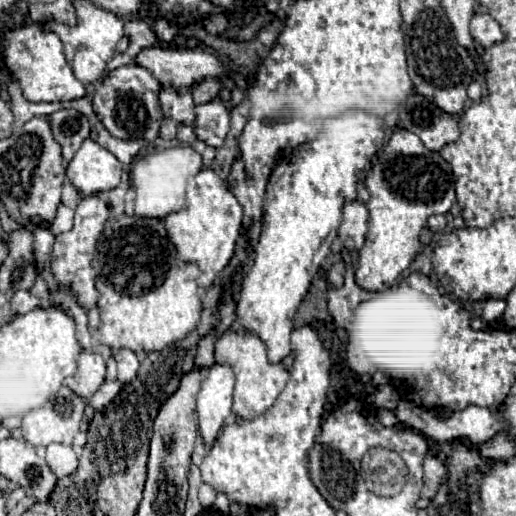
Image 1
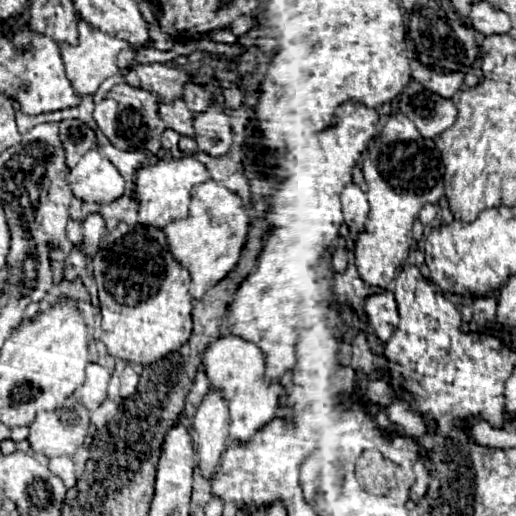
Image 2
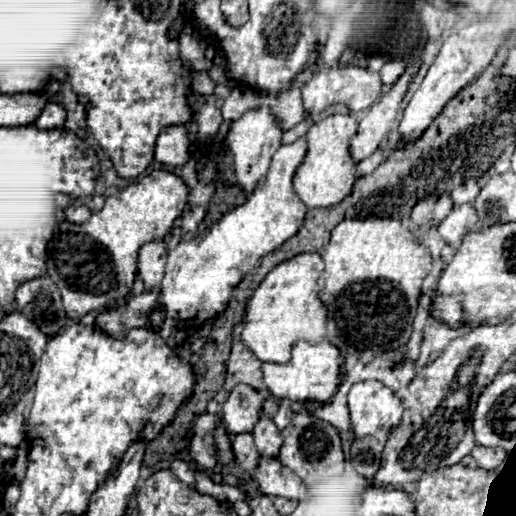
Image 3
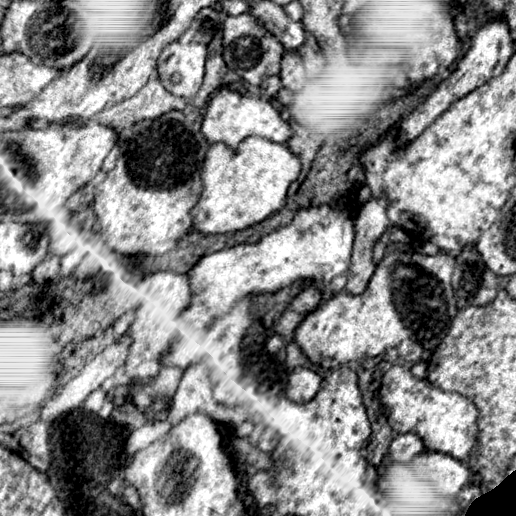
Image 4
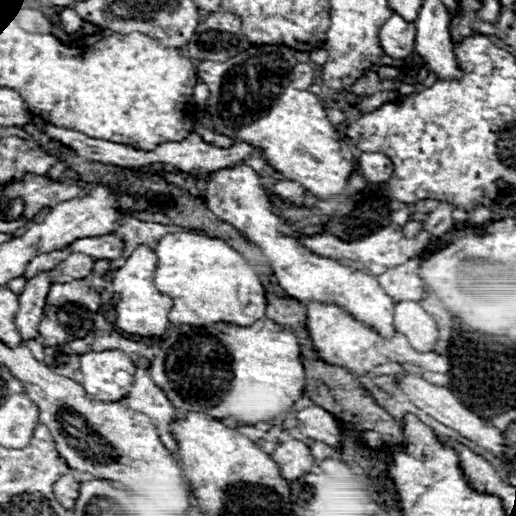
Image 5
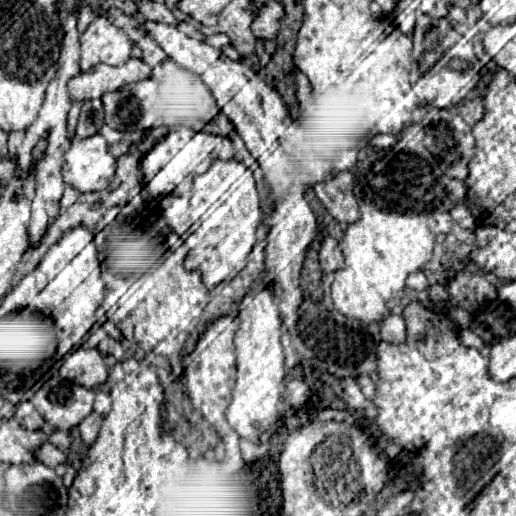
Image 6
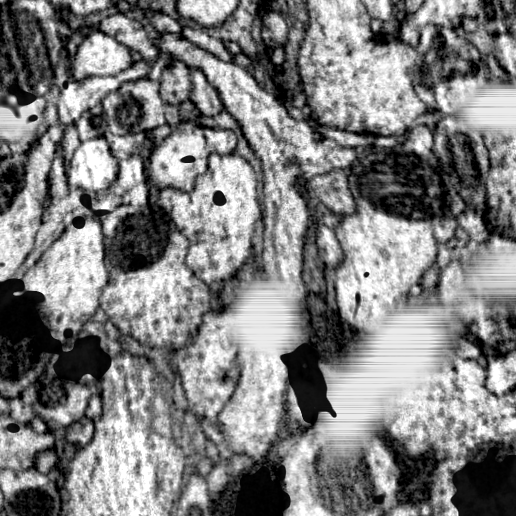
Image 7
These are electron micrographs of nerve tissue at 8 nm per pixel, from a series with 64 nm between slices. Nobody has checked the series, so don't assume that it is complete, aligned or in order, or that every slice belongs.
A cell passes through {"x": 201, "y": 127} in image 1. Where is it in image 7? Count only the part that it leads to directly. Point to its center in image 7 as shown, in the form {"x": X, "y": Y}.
{"x": 205, "y": 97}

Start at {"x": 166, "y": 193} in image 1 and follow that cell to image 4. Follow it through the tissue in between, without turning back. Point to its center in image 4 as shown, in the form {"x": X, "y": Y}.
{"x": 231, "y": 117}

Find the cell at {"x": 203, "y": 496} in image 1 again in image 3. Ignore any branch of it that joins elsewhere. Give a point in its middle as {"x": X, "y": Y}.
{"x": 389, "y": 71}

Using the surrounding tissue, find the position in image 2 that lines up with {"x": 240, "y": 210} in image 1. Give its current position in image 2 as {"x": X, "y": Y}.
{"x": 244, "y": 220}

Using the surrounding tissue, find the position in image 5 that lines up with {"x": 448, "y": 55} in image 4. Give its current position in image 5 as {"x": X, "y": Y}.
{"x": 15, "y": 144}

